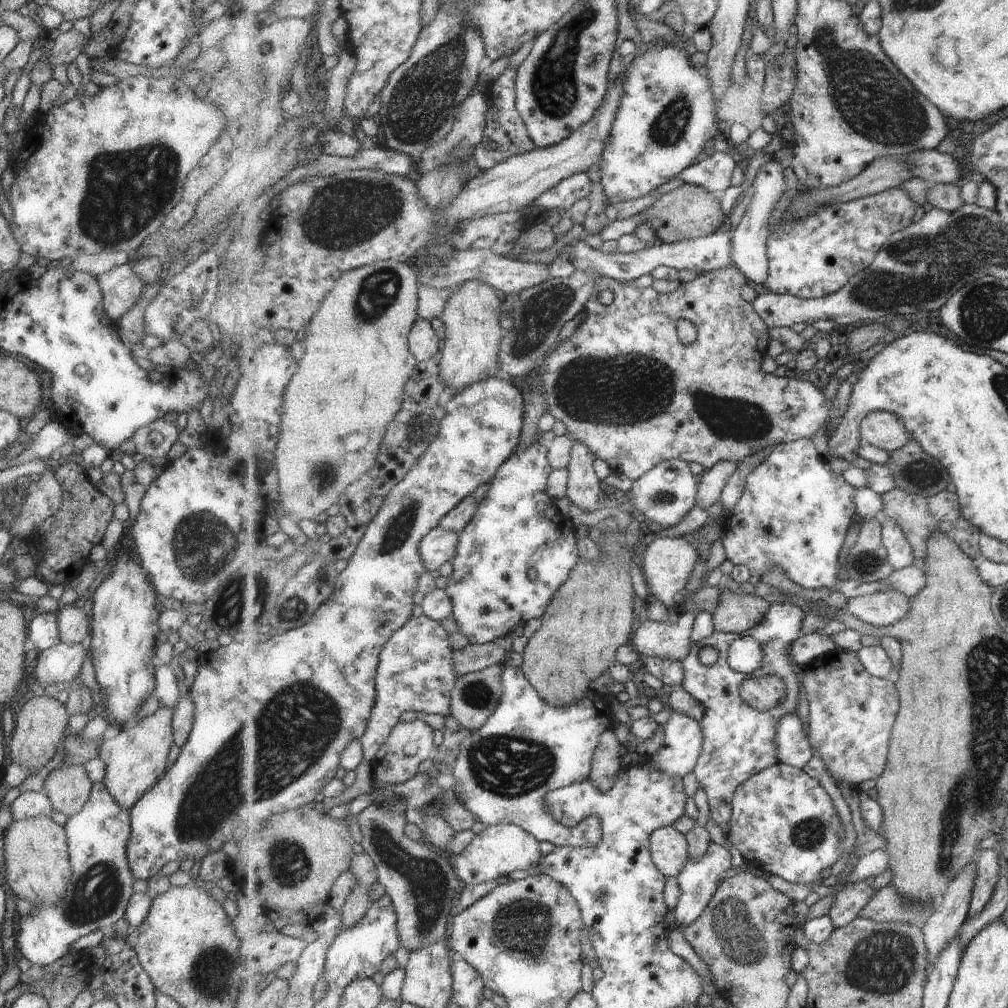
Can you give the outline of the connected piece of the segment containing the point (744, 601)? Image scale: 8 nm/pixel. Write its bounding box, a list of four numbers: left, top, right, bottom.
[712,581,771,634]

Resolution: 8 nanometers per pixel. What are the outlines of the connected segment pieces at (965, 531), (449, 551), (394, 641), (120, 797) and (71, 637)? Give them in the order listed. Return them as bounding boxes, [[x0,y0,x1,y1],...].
[[881,489,983,565],[419,527,458,574],[361,614,458,762],[99,705,173,810],[56,605,90,642]]

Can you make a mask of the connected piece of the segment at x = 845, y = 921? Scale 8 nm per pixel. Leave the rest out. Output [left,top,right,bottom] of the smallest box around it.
[828,876,877,928]

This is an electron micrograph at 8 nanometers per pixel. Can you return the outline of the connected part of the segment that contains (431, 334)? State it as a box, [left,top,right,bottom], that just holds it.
[409,317,442,363]

